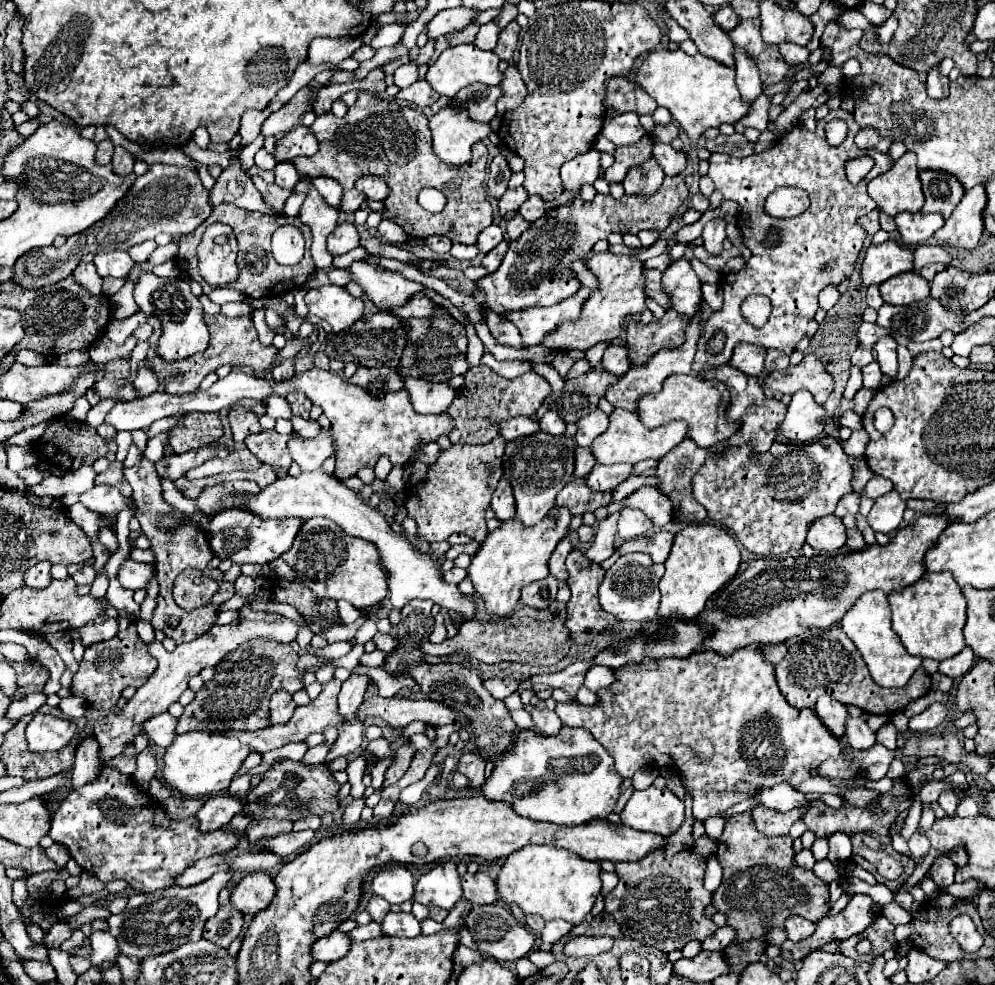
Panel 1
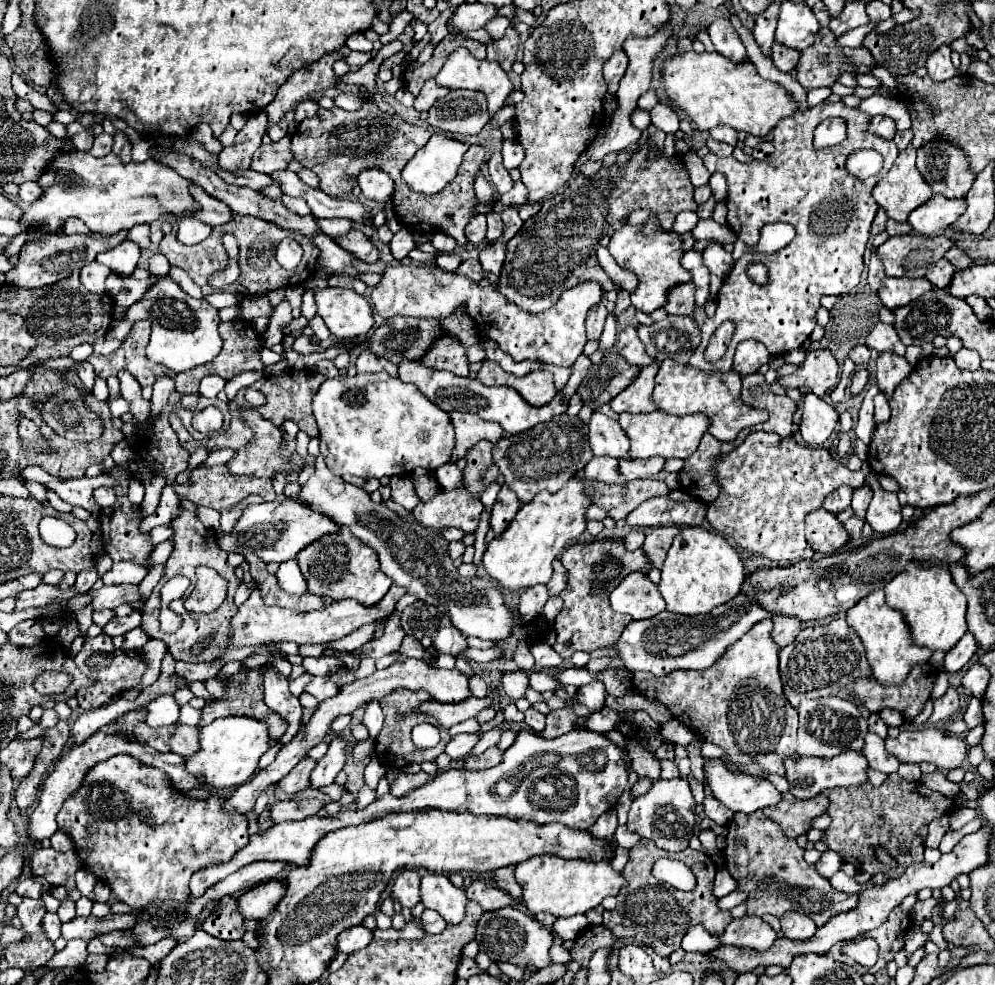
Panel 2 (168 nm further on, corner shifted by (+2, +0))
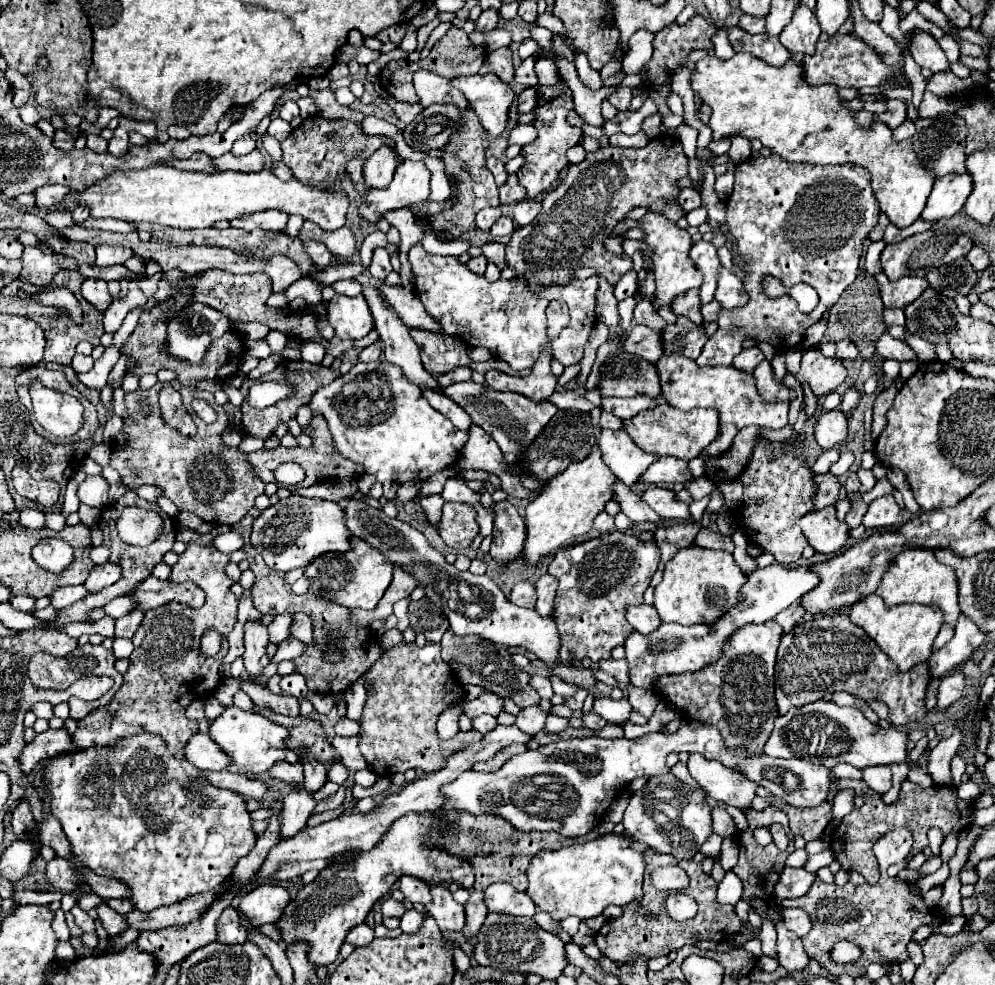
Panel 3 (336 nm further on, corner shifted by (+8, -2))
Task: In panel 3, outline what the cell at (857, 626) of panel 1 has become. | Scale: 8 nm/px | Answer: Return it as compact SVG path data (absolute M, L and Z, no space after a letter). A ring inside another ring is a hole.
M870 594L858 600L852 606L850 620L862 626L884 652L898 664L900 672L910 670L918 662L926 662L932 654L932 644L934 638L944 622L944 614L936 606L920 606L920 604L902 604L902 606L884 606L880 596Z

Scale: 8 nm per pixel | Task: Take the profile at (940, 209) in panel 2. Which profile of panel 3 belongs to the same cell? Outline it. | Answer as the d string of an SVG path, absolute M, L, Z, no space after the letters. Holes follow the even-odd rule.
M968 172L948 174L934 182L928 204L922 212L924 220L942 220L954 216L966 204L972 192L972 176Z

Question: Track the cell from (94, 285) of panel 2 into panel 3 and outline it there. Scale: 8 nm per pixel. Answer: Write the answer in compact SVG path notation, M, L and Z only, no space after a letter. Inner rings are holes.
M86 278L82 284L82 296L86 302L90 302L98 312L106 312L112 296L108 292L108 284L104 280L94 280L94 278Z

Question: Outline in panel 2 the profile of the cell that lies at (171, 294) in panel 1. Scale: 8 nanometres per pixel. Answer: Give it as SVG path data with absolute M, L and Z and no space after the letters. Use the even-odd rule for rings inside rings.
M170 276L154 278L154 284L146 290L142 300L126 308L122 320L150 320L152 336L146 348L150 362L162 364L172 372L184 372L194 366L214 360L222 348L222 338L218 334L218 310L206 300L190 298Z

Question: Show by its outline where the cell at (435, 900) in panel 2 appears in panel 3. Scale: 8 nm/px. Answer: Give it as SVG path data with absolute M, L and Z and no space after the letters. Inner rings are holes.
M432 886L432 904L426 906L426 912L430 912L434 916L434 920L438 922L438 926L444 930L456 930L460 932L466 926L466 914L464 914L464 906L458 904L450 890L444 886Z

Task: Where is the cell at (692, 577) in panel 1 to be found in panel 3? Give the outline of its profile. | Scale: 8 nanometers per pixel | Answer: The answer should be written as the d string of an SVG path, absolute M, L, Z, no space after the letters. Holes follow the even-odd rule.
M682 548L664 568L662 582L654 588L654 608L662 622L680 624L716 624L730 608L740 604L740 588L746 582L746 574L736 566L732 554L724 550L708 548Z

